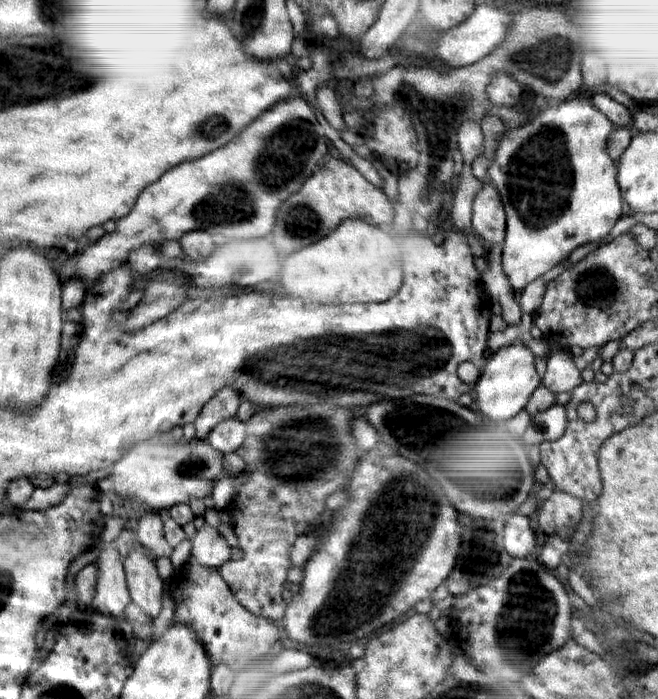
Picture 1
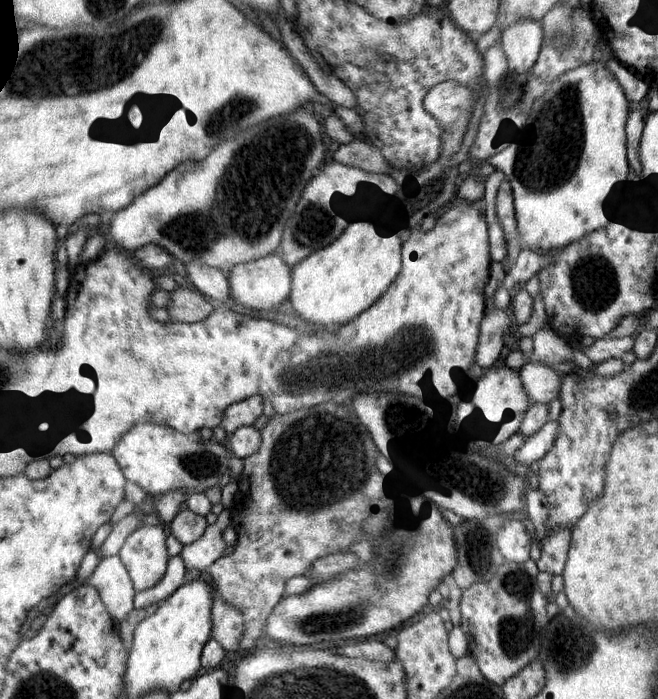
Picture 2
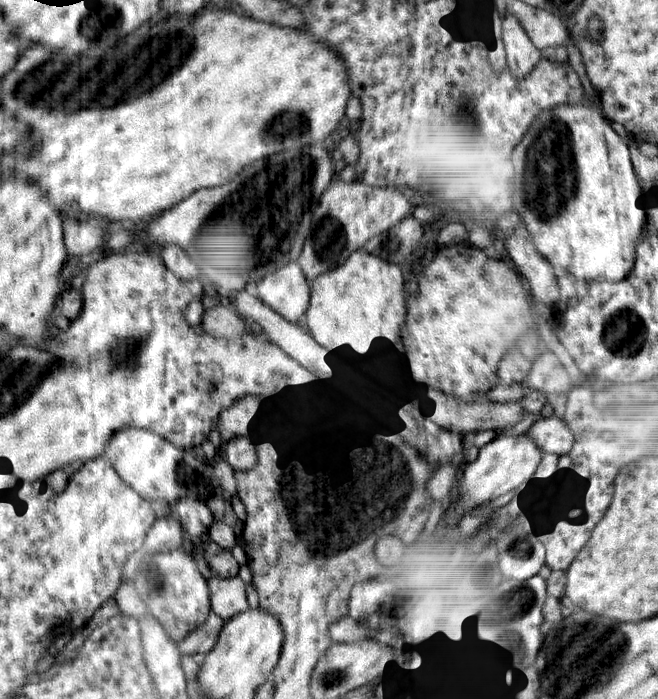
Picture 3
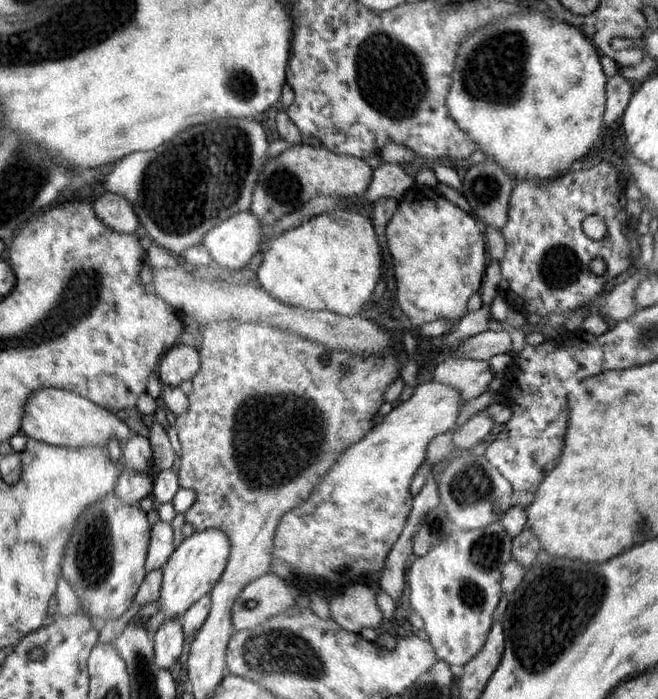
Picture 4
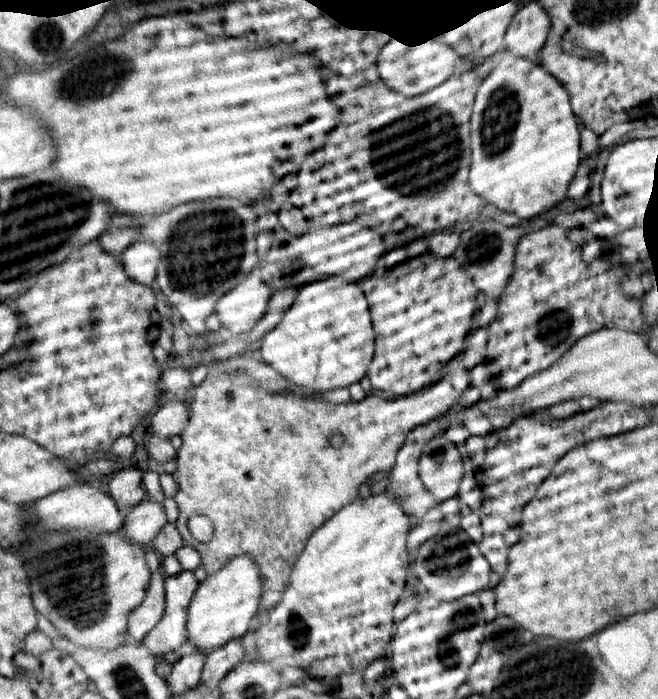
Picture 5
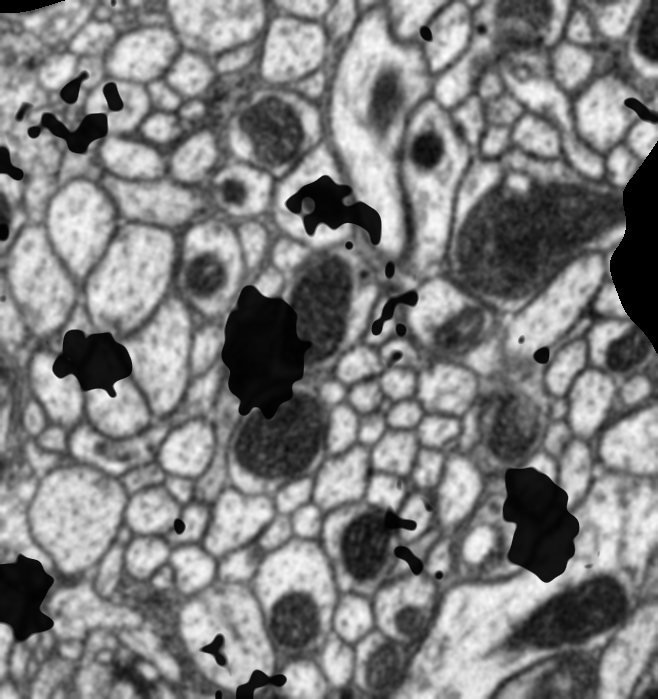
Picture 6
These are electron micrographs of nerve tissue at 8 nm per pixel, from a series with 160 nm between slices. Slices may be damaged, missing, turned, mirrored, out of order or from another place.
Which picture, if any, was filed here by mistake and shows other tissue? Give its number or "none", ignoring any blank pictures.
6

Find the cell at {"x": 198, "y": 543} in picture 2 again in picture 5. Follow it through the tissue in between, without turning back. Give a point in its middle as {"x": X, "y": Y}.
{"x": 147, "y": 616}

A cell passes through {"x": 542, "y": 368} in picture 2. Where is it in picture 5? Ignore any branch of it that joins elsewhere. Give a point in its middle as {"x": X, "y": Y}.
{"x": 440, "y": 467}

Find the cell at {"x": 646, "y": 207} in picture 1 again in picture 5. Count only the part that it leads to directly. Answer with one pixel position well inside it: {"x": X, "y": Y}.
{"x": 647, "y": 183}

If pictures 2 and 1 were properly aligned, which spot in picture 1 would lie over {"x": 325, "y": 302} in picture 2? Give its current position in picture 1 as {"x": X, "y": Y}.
{"x": 330, "y": 291}

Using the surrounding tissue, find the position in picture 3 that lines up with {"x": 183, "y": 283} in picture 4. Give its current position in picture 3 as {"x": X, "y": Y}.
{"x": 252, "y": 326}

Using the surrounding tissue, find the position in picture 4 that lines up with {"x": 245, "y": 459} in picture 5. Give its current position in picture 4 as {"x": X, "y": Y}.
{"x": 247, "y": 399}

